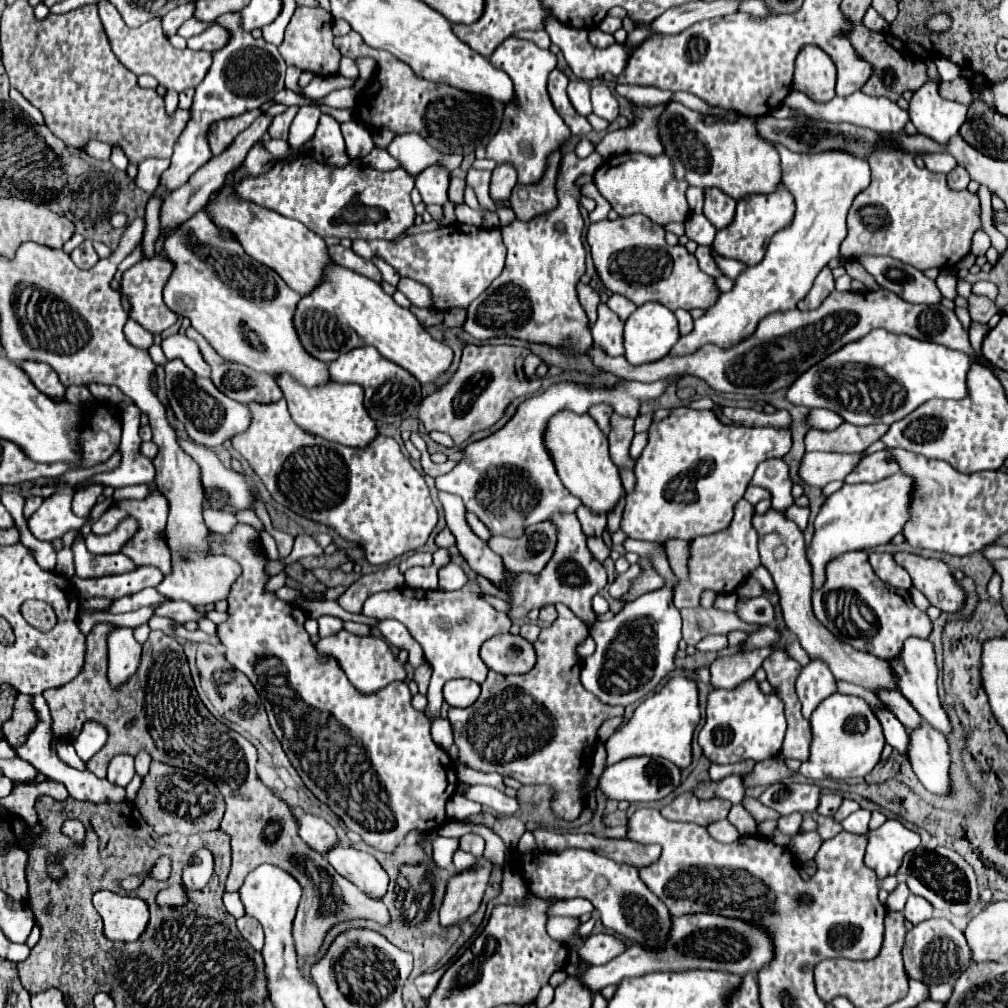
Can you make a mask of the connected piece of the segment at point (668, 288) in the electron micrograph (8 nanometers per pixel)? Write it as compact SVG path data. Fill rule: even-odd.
M630 215L618 217L616 221L604 219L592 223L586 239L596 271L604 285L612 293L620 293L636 305L658 301L670 311L690 311L694 307L708 309L720 297L720 289L716 287L714 277L700 271L696 255L688 253L684 245L668 245L664 239L664 227L646 215Z

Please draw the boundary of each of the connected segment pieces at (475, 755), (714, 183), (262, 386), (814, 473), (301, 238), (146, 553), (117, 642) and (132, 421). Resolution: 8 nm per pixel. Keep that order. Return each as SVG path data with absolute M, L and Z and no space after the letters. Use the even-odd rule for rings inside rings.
M556 605L556 611L558 619L542 629L534 641L538 655L534 669L526 675L506 677L490 671L474 705L466 709L450 707L448 721L458 747L458 765L480 773L496 771L524 785L544 783L554 791L552 809L556 817L574 821L586 807L582 789L592 767L598 727L606 719L622 715L624 707L602 703L582 687L582 659L576 649L590 635L588 627L566 605Z
M672 101L658 117L658 131L664 153L672 159L674 177L694 187L718 187L738 201L752 193L772 193L780 183L778 151L758 135L754 117L738 115L736 121L716 119L708 125L702 113L684 107L680 101Z
M188 327L186 335L198 343L202 357L212 367L212 381L224 395L240 403L248 401L268 403L268 401L278 401L282 397L282 391L272 377L262 377L260 373L244 365L222 359L194 327Z
M806 453L800 463L800 479L804 485L822 489L830 481L844 481L860 459L858 453Z
M226 185L222 191L216 193L214 203L210 203L208 211L216 225L224 225L226 229L232 229L232 233L236 233L236 241L244 247L244 251L250 257L254 257L262 265L272 267L286 281L286 285L296 293L300 293L302 297L312 293L316 285L324 281L324 273L330 265L336 265L332 257L328 257L328 247L324 239L320 239L300 221L286 219L268 209L260 209L250 201L246 203L236 201L236 197L232 197L230 185Z
M154 487L152 495L142 499L142 501L134 501L134 499L124 499L124 501L114 501L112 507L92 525L92 531L96 535L108 535L110 531L114 531L126 517L134 517L138 523L138 531L134 533L134 539L128 541L128 549L126 555L138 565L152 565L158 567L162 571L162 575L170 575L172 573L172 555L170 549L166 547L166 543L160 539L160 533L166 527L166 517L168 517L168 499Z
M116 627L108 637L108 681L114 689L124 685L142 659L142 645L134 639L132 629Z
M130 405L122 411L122 435L120 441L120 451L122 451L122 461L120 467L108 473L94 475L86 483L102 483L110 485L114 489L124 487L126 483L154 483L154 465L150 459L144 455L138 455L138 445L142 443L138 437L138 427L140 427L140 409L136 405Z

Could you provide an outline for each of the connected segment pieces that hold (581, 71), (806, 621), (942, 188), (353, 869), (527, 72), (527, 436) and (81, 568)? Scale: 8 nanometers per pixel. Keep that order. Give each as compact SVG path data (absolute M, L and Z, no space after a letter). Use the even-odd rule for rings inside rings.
M548 21L546 31L552 43L560 47L566 63L578 79L592 81L602 73L616 75L626 65L628 55L620 43L614 43L606 49L596 49L588 43L588 35L584 29L572 29L568 25L560 25L558 21Z
M768 509L764 515L754 515L754 527L760 535L758 539L758 549L760 549L760 559L762 565L768 569L772 575L778 595L780 595L780 607L784 613L784 621L788 629L798 637L800 645L808 651L812 659L822 659L828 663L830 671L834 673L836 679L862 685L864 689L878 693L878 691L894 691L898 689L898 675L892 671L892 667L886 661L880 661L878 657L872 657L870 653L860 653L852 649L850 645L844 645L840 639L832 637L820 621L816 621L810 605L810 593L812 593L812 567L806 559L806 543L803 532L796 527L796 523L788 521L784 513ZM776 547L786 547L784 557L776 557L774 549Z
M874 149L868 157L872 169L872 183L864 193L860 193L848 213L848 237L842 241L840 255L850 261L862 255L890 255L906 265L912 265L920 271L930 267L946 269L954 267L964 255L972 249L972 237L982 229L982 209L976 193L954 191L946 185L942 173L932 173L926 167L916 167L914 157L896 149Z
M336 845L336 849L328 853L328 863L368 897L382 899L386 895L388 875L372 855Z
M508 37L494 49L494 53L490 55L490 63L496 69L508 73L508 77L514 83L518 103L504 109L504 117L498 133L490 139L488 145L476 149L476 157L494 159L496 165L510 163L518 173L518 183L536 183L544 173L546 155L556 147L562 147L564 141L570 137L570 129L556 113L546 91L546 79L550 71L556 67L556 55L546 49L540 49L532 41Z
M672 375L656 383L620 381L614 387L574 381L554 383L542 395L522 401L502 429L480 441L468 443L464 449L464 459L450 473L436 477L436 487L462 497L466 509L474 513L492 531L492 535L520 537L528 525L546 521L554 513L572 513L578 505L582 505L582 501L572 497L562 485L560 477L556 475L556 465L552 465L552 455L546 449L544 439L550 417L564 409L584 415L592 405L606 403L614 409L614 413L634 419L644 401L660 397L670 383L678 383L682 377L684 375Z
M76 531L74 543L72 543L72 553L74 553L74 571L76 577L106 577L106 575L118 575L132 571L136 565L122 553L110 553L110 555L92 555L86 545L84 537L80 531Z

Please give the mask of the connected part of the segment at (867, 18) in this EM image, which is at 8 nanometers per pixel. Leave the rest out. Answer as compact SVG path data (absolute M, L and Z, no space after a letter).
M868 7L868 11L864 13L864 17L862 17L862 25L868 27L868 29L872 31L884 33L887 33L890 29L888 23L884 23L884 19L880 17L880 13L876 13L876 9L872 9L872 7Z

